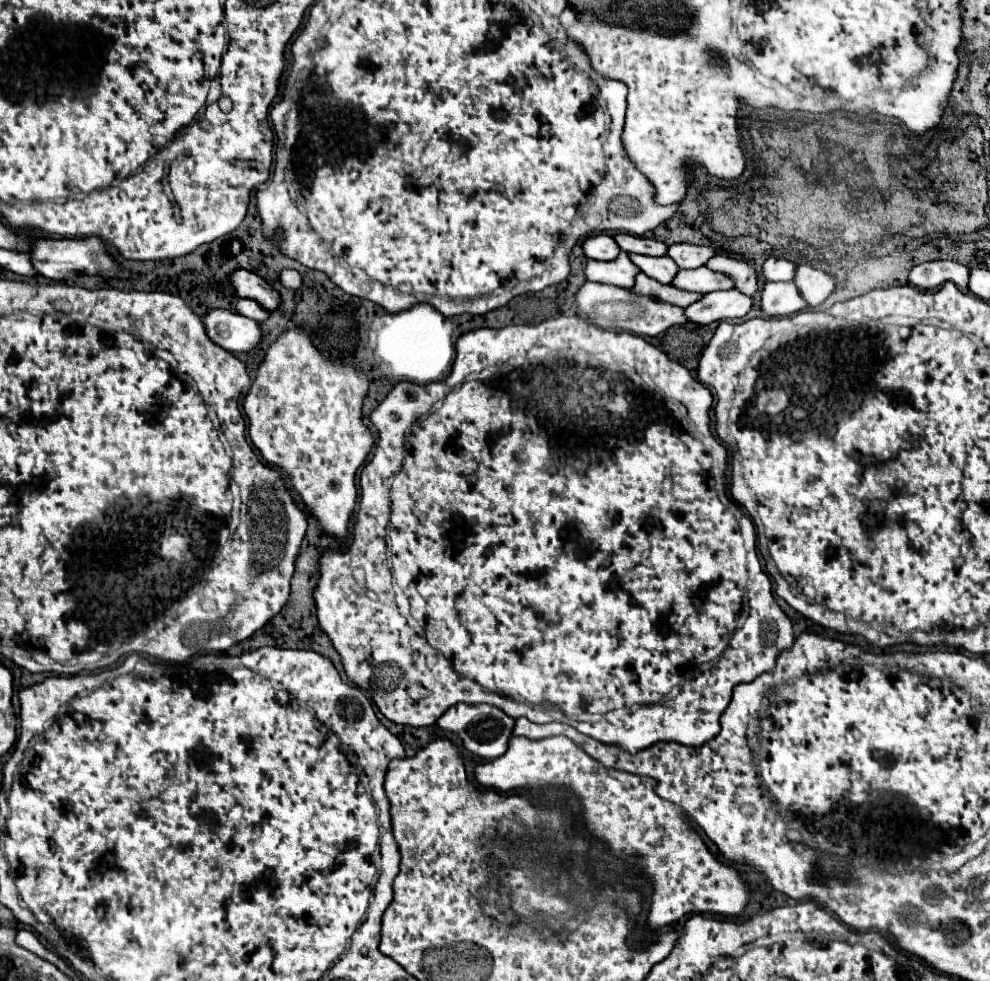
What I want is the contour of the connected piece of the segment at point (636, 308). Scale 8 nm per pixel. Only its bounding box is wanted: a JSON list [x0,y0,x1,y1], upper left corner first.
[576,281,686,335]

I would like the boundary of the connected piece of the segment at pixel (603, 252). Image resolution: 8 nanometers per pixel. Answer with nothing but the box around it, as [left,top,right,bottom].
[582,235,620,261]

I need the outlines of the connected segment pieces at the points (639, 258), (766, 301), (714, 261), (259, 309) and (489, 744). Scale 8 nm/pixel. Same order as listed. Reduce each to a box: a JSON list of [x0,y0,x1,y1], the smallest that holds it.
[[628,253,678,283],[760,283,806,317],[706,255,756,297],[236,299,270,321],[436,703,514,759]]

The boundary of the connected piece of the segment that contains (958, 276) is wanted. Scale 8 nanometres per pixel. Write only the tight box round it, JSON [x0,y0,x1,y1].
[908,261,970,291]

